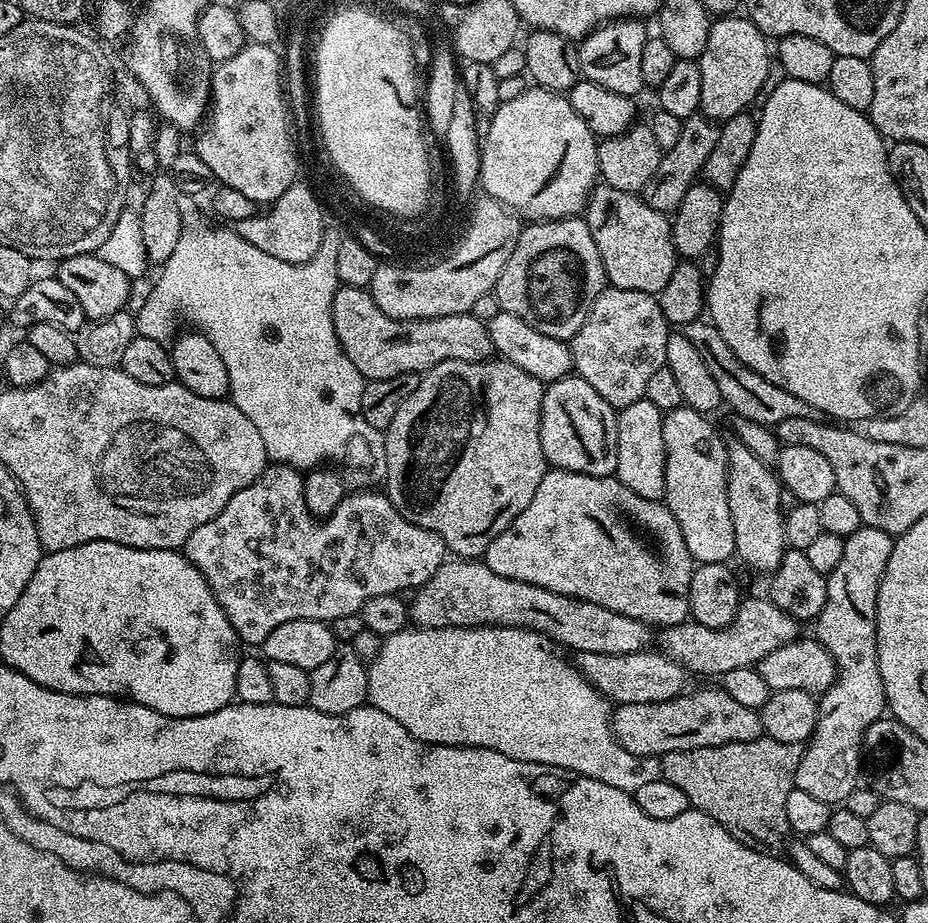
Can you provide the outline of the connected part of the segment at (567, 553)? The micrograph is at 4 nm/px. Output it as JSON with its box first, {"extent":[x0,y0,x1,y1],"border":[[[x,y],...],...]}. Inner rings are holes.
{"extent":[482,468,694,626],"border":[[[561,468],[545,471],[538,490],[534,490],[534,498],[530,498],[530,506],[490,542],[482,559],[502,578],[514,578],[570,598],[598,602],[598,606],[606,606],[614,614],[638,618],[649,626],[682,624],[690,616],[688,591],[694,561],[690,550],[686,550],[686,538],[682,538],[678,522],[674,522],[674,514],[661,501],[638,498],[615,475],[591,476]]]}

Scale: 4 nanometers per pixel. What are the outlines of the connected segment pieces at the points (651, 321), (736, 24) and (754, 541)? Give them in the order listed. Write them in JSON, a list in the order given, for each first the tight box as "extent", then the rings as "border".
[{"extent":[571,287,669,410],"border":[[[605,287],[604,291],[598,294],[594,306],[590,306],[586,322],[582,322],[578,334],[571,338],[572,366],[575,375],[590,382],[590,386],[594,386],[598,394],[602,394],[602,398],[610,407],[619,410],[630,406],[630,402],[644,399],[646,385],[650,382],[651,376],[659,368],[665,367],[666,342],[669,335],[668,319],[662,314],[660,301],[653,293]]]},{"extent":[698,15,770,122],"border":[[[721,15],[713,19],[710,38],[706,38],[706,50],[702,50],[698,61],[702,70],[700,112],[713,122],[723,122],[734,118],[742,111],[751,109],[756,95],[760,91],[761,93],[765,91],[768,60],[770,64],[769,41],[747,15]]]},{"extent":[728,442,786,572],"border":[[[739,442],[728,444],[728,501],[738,560],[756,572],[775,572],[786,551],[782,485],[779,475]]]}]

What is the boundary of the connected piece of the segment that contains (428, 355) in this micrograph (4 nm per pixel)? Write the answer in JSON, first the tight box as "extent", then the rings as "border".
{"extent":[332,286,494,381],"border":[[[341,286],[334,294],[332,317],[334,334],[338,334],[346,358],[358,366],[365,381],[407,372],[423,374],[447,360],[482,362],[494,356],[487,323],[474,318],[471,312],[433,320],[395,320],[374,306],[371,291]]]}

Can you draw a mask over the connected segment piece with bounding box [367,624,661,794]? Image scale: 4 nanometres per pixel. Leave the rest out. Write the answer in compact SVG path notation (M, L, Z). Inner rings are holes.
M489 624L482 628L417 628L409 626L398 634L383 637L378 650L378 658L368 664L368 698L367 703L373 708L382 710L382 714L390 714L398 726L402 726L414 738L427 744L449 744L455 748L485 748L498 754L506 754L506 758L514 758L522 762L545 764L555 768L567 768L579 776L589 776L598 782L606 782L606 786L614 786L623 792L635 794L638 786L647 786L650 782L661 779L660 762L654 756L630 754L617 742L612 734L612 713L610 701L590 683L575 663L572 664L564 656L555 652L553 641L543 632L535 632L529 628L503 628L497 624Z

